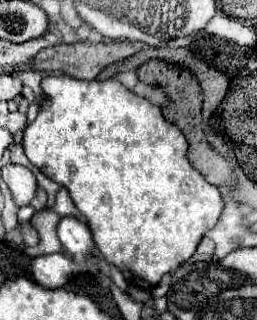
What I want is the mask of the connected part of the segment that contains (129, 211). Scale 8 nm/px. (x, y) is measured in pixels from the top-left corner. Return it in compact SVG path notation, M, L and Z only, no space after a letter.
M63 74L63 76L45 76L41 80L41 88L43 88L43 98L39 102L39 114L23 130L23 150L25 150L25 156L47 178L55 180L57 184L61 184L61 186L65 186L69 190L77 210L87 218L87 224L89 224L89 228L93 232L93 240L99 246L99 252L103 252L103 258L105 260L115 260L115 266L123 274L151 274L151 288L155 288L163 274L177 270L183 262L187 262L195 254L195 250L197 250L201 238L205 236L205 232L211 230L219 222L219 218L223 214L223 208L225 208L225 200L223 200L219 188L209 184L191 166L191 162L187 158L189 144L187 144L183 132L173 122L169 122L163 116L161 108L153 106L147 98L141 98L135 92L131 92L129 88L125 88L117 78L109 78L109 80L99 82L99 80L77 80L77 78L71 78L67 74Z

